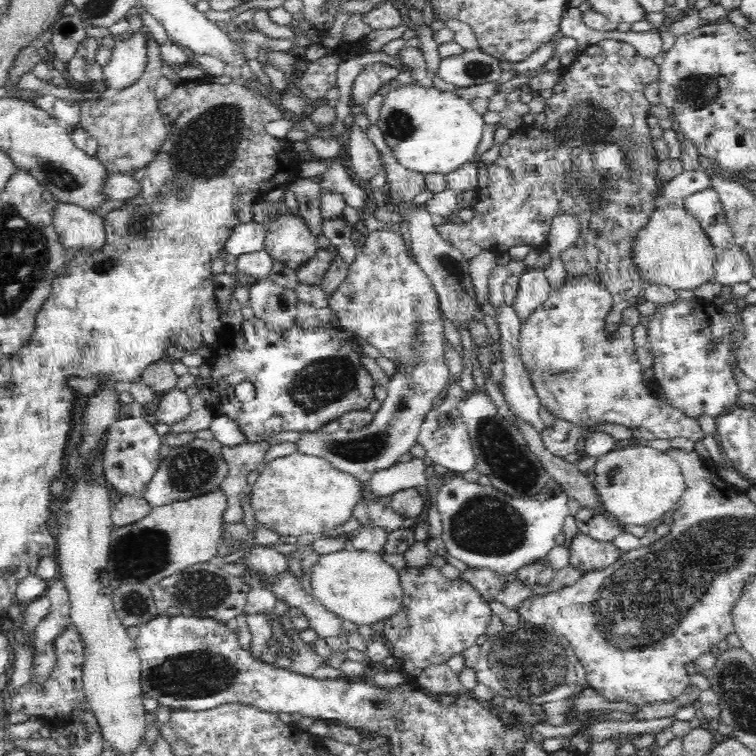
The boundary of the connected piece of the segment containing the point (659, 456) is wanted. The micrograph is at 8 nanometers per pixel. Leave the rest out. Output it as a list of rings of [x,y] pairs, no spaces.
[[[630,445],[613,449],[596,460],[592,471],[599,500],[606,511],[624,525],[649,527],[666,512],[676,509],[687,489],[681,468],[674,458],[650,446]]]

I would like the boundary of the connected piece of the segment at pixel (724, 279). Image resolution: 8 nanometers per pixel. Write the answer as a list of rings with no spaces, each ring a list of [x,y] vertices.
[[[734,245],[716,252],[714,256],[713,280],[723,286],[736,282],[748,282],[752,278],[752,267],[740,246]]]

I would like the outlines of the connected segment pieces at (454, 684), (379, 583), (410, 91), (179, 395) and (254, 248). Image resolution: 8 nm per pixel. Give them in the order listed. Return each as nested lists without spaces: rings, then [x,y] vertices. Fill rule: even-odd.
[[[448,662],[430,664],[415,677],[420,688],[430,694],[456,695],[464,692],[458,673],[450,668]]]
[[[342,549],[319,556],[311,568],[312,596],[328,613],[356,626],[374,626],[386,622],[400,610],[404,591],[399,572],[373,549],[349,551]]]
[[[416,84],[400,85],[385,92],[378,128],[384,133],[392,155],[400,165],[421,176],[452,174],[473,162],[482,138],[482,126],[489,119],[472,109],[469,101],[454,92]]]
[[[178,388],[164,393],[158,402],[158,410],[156,410],[157,423],[172,426],[185,420],[193,412],[190,400],[189,394]]]
[[[252,220],[239,224],[228,237],[224,250],[237,257],[261,251],[265,248],[267,230],[267,222]]]

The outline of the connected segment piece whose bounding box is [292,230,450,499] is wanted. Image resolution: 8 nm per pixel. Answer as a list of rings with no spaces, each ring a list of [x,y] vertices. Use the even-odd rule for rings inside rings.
[[[372,231],[348,263],[344,280],[327,298],[328,308],[339,326],[355,332],[380,350],[382,356],[395,361],[398,370],[386,387],[388,397],[382,408],[375,413],[374,420],[358,432],[306,430],[296,443],[292,443],[298,454],[320,458],[335,471],[356,479],[363,499],[376,498],[369,489],[371,476],[398,463],[399,458],[417,443],[422,424],[433,409],[433,400],[450,379],[444,363],[439,296],[428,275],[409,255],[401,234]]]

